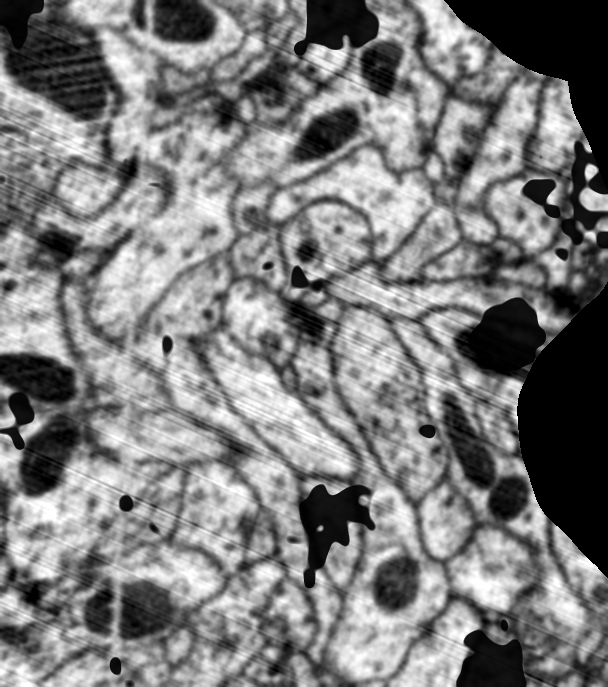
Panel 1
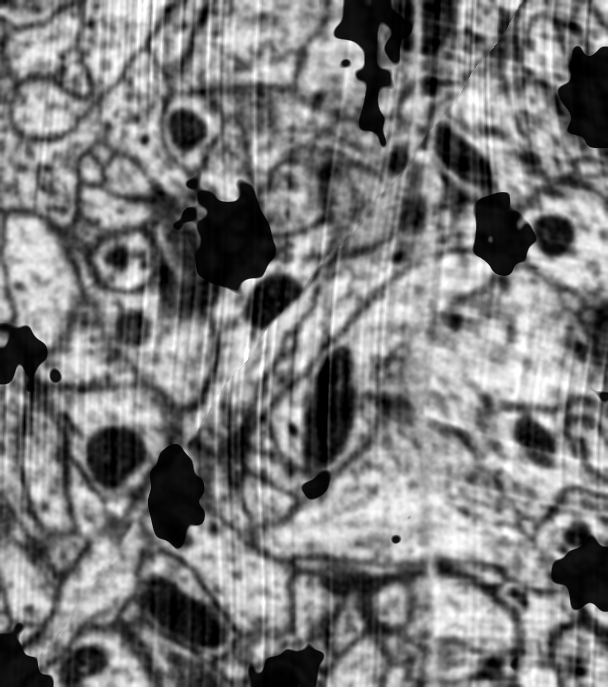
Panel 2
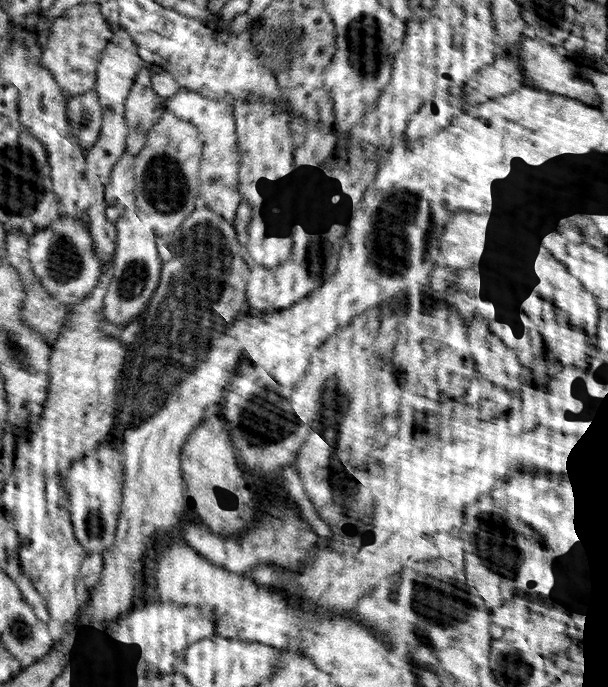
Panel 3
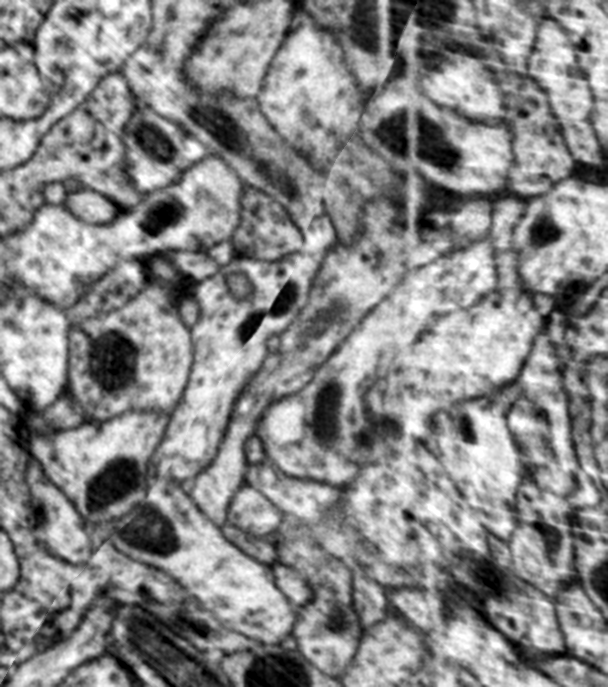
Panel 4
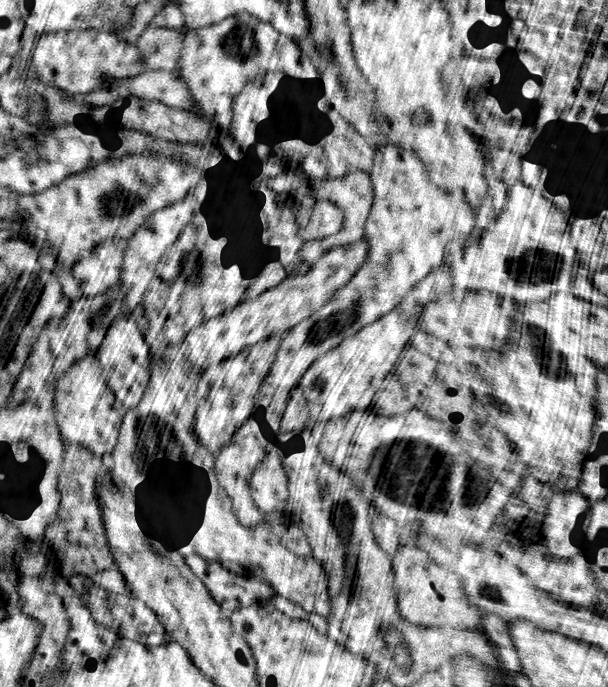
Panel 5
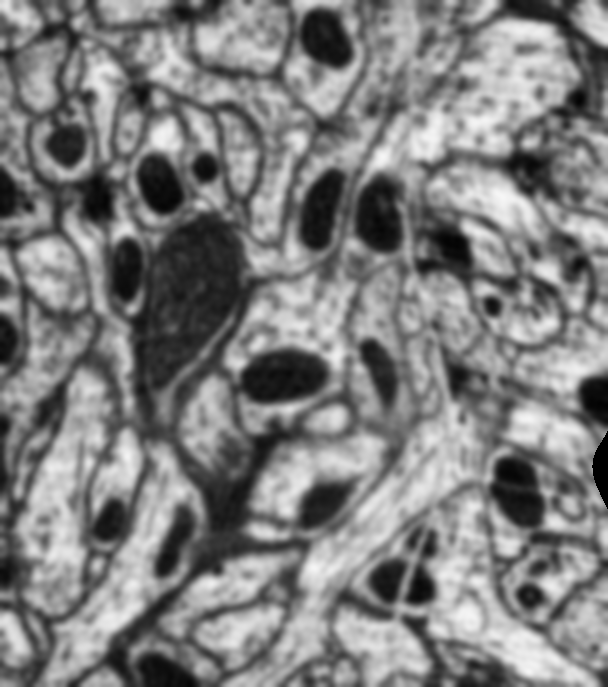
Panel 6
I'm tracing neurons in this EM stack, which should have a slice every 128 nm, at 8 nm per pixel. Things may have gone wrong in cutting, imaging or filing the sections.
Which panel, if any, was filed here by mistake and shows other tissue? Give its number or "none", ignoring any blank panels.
none

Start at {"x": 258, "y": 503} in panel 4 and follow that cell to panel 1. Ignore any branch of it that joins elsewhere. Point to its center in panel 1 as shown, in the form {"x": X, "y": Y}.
{"x": 289, "y": 623}

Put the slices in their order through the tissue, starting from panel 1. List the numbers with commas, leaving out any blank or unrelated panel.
1, 5, 4, 2, 6, 3

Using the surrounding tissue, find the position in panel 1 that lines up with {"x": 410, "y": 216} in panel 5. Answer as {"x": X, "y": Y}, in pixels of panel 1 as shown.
{"x": 182, "y": 328}

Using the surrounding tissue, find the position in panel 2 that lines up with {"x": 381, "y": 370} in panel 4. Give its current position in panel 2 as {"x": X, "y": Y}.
{"x": 394, "y": 349}

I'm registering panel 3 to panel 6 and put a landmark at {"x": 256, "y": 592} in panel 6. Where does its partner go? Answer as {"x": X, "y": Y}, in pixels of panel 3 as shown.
{"x": 237, "y": 629}

